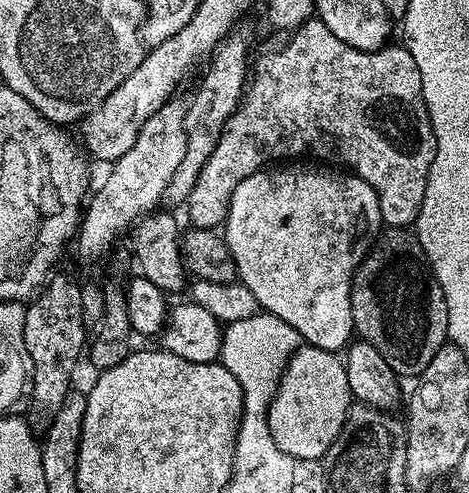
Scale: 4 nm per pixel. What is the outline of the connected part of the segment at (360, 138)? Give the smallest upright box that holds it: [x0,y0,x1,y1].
[184,19,438,230]

